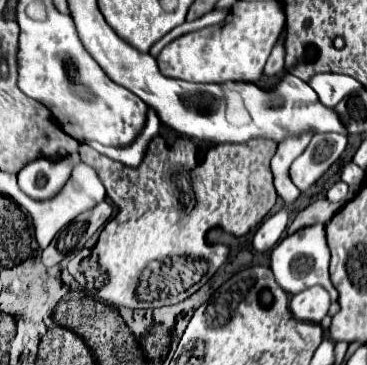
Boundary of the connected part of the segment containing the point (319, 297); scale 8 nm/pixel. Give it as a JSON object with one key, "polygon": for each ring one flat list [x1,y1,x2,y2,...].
{"polygon":[[309,287,293,297,293,315,299,321,319,323,331,305,331,297,323,287]]}

